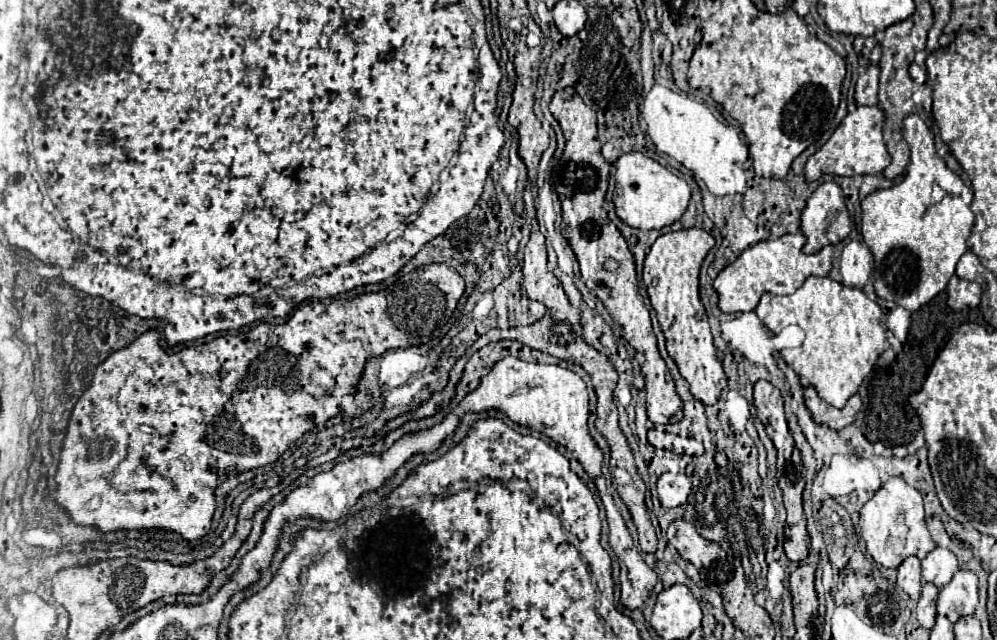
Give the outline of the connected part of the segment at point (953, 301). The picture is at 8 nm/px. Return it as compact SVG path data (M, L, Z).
M953 276L947 284L947 306L951 310L963 310L963 308L975 308L981 300L981 286L971 280L963 280Z

